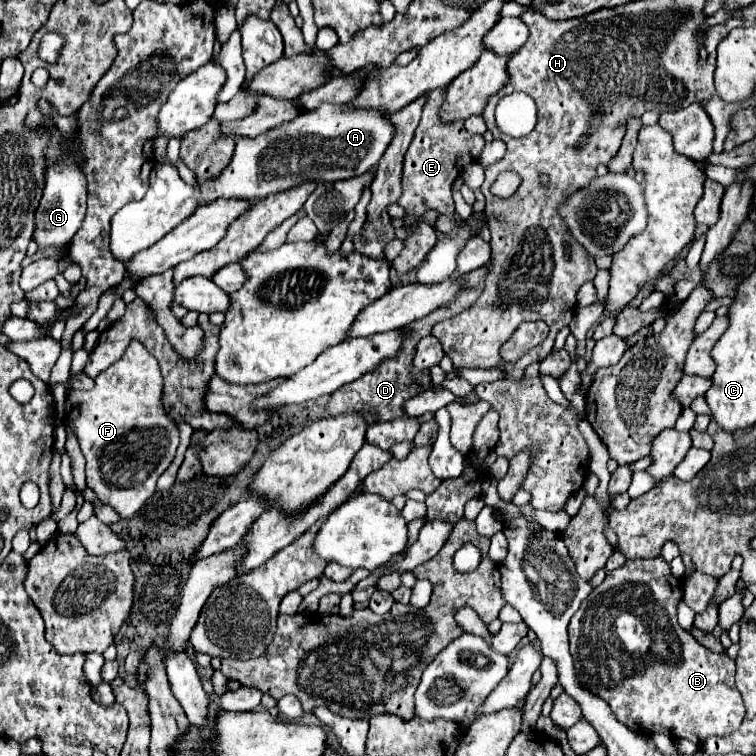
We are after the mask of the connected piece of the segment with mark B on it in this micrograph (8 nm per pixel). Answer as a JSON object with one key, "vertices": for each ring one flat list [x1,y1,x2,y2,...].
{"vertices":[[662,556,652,558,652,560,628,560,624,566,606,572,606,578,600,586,594,588,594,592,590,592,590,596,586,600,582,600,578,612,572,616,570,626,568,626,568,636,570,636,570,654,574,656,574,670,578,672,578,682,584,688,590,688,590,692,594,692,596,696,602,696,602,700,606,700,610,704,610,710,614,712,614,716,626,724,630,730,642,734,642,736,652,736,652,734,666,734,672,740,690,740,696,746,702,746,706,742,706,738,710,736,730,736,732,732,738,730,742,716,744,716,744,704,742,704,742,696,734,684,734,660,728,658,726,654,716,654,708,648,702,648,702,644,696,644,694,636,690,636,690,632,682,630,678,620,676,620,676,608,682,600,682,580,676,578,670,570,670,564,666,560,662,560]]}

